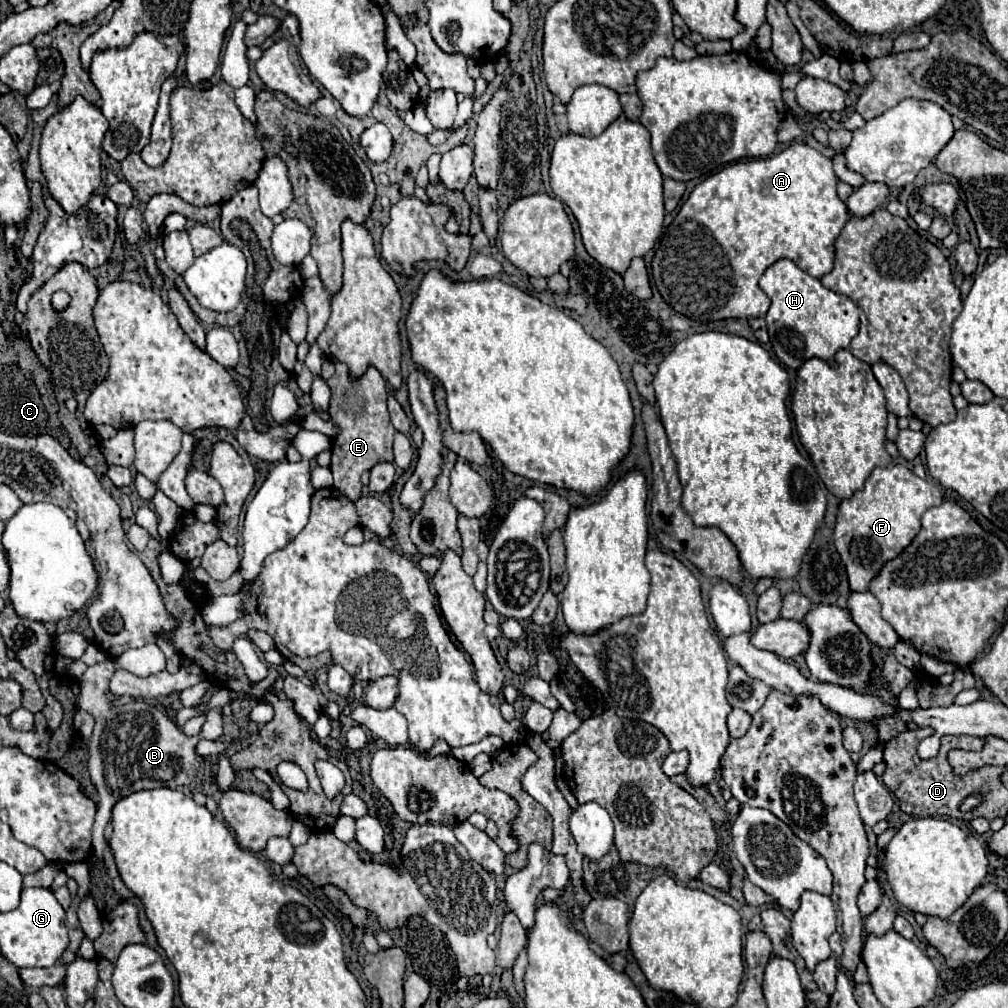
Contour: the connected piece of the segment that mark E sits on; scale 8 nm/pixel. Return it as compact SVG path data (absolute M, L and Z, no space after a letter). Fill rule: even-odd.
M336 361L334 365L336 365L336 373L326 381L332 391L328 415L330 415L330 423L334 423L340 431L332 439L330 471L334 475L334 487L342 491L348 499L356 501L362 491L360 475L364 471L370 471L376 463L394 461L392 443L396 430L391 424L387 408L389 385L374 367L370 367L360 381L350 381L348 367ZM382 381L384 381L384 399L382 399Z

